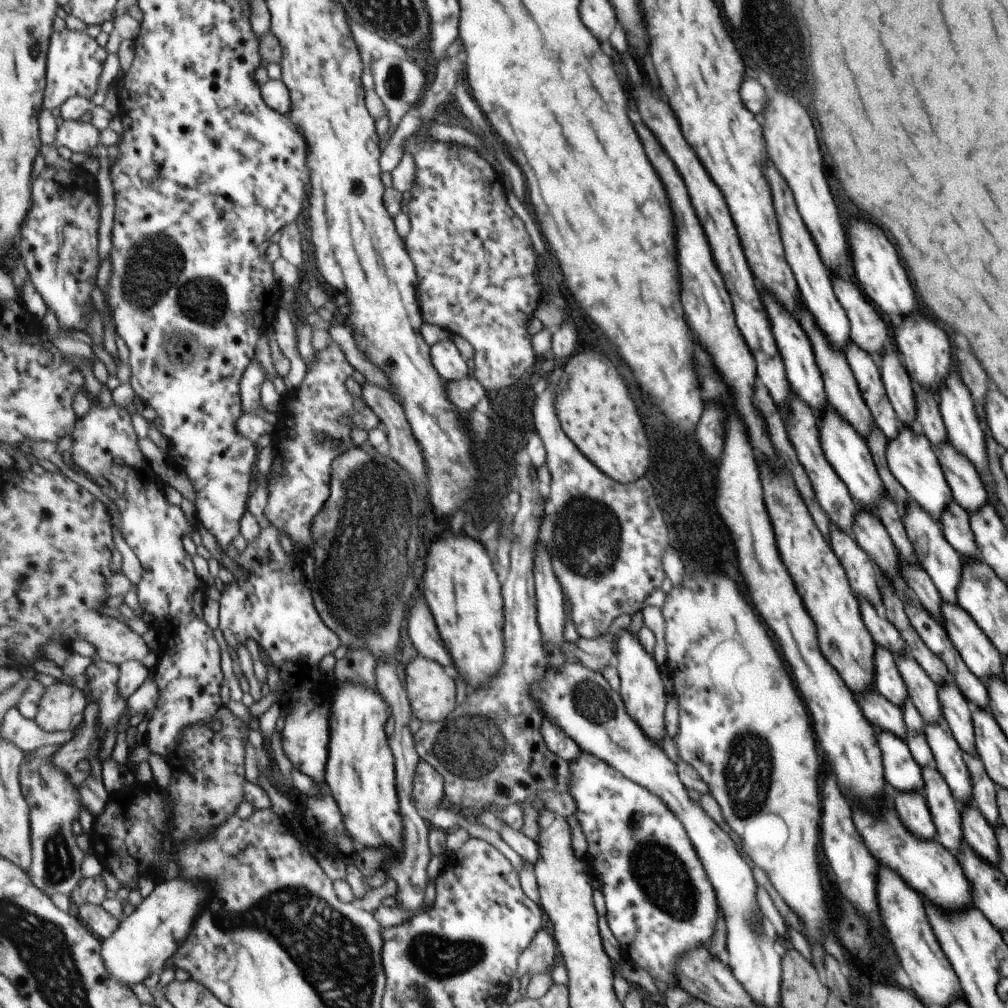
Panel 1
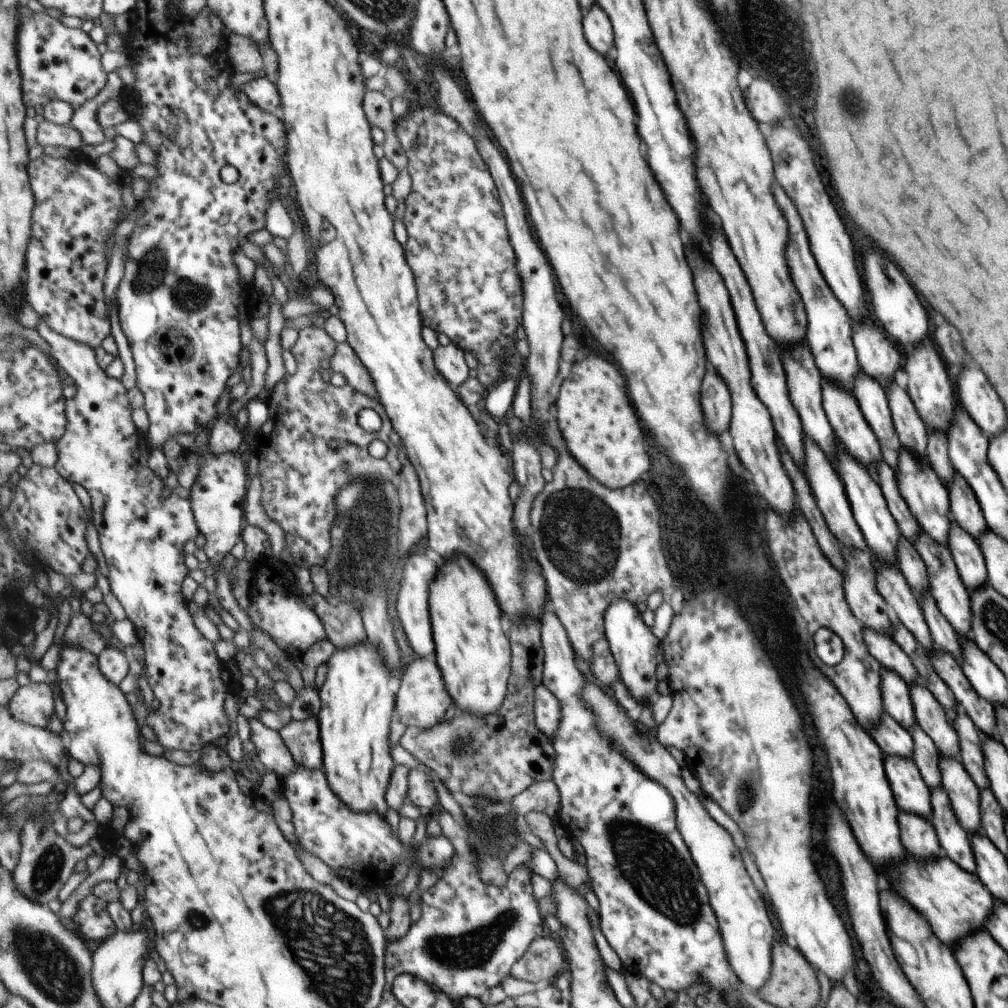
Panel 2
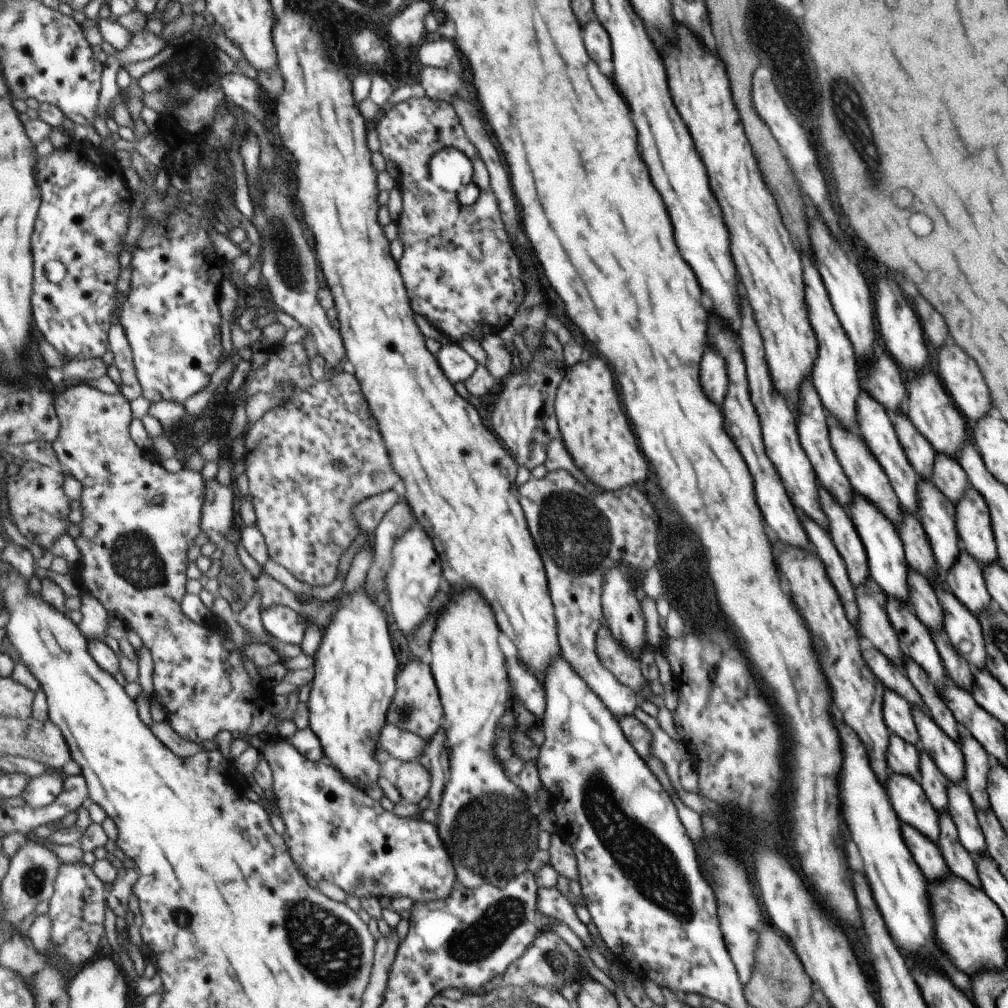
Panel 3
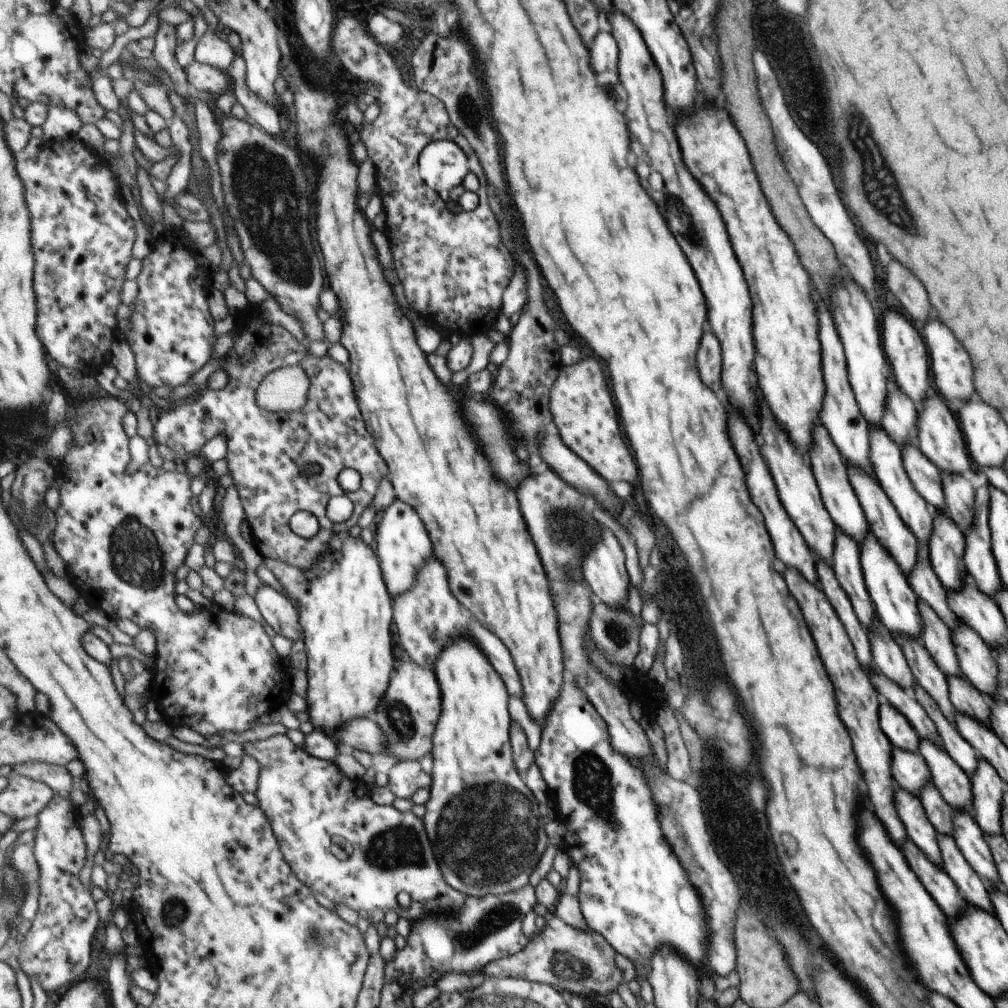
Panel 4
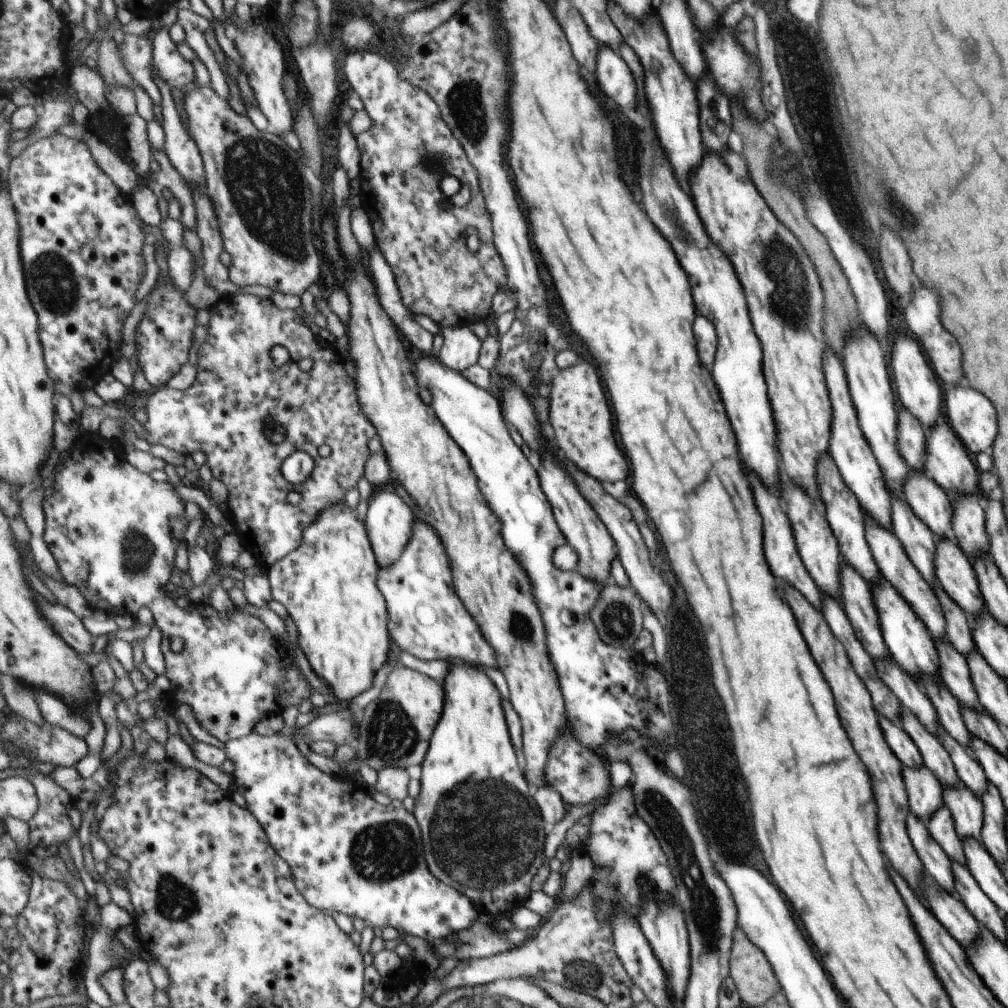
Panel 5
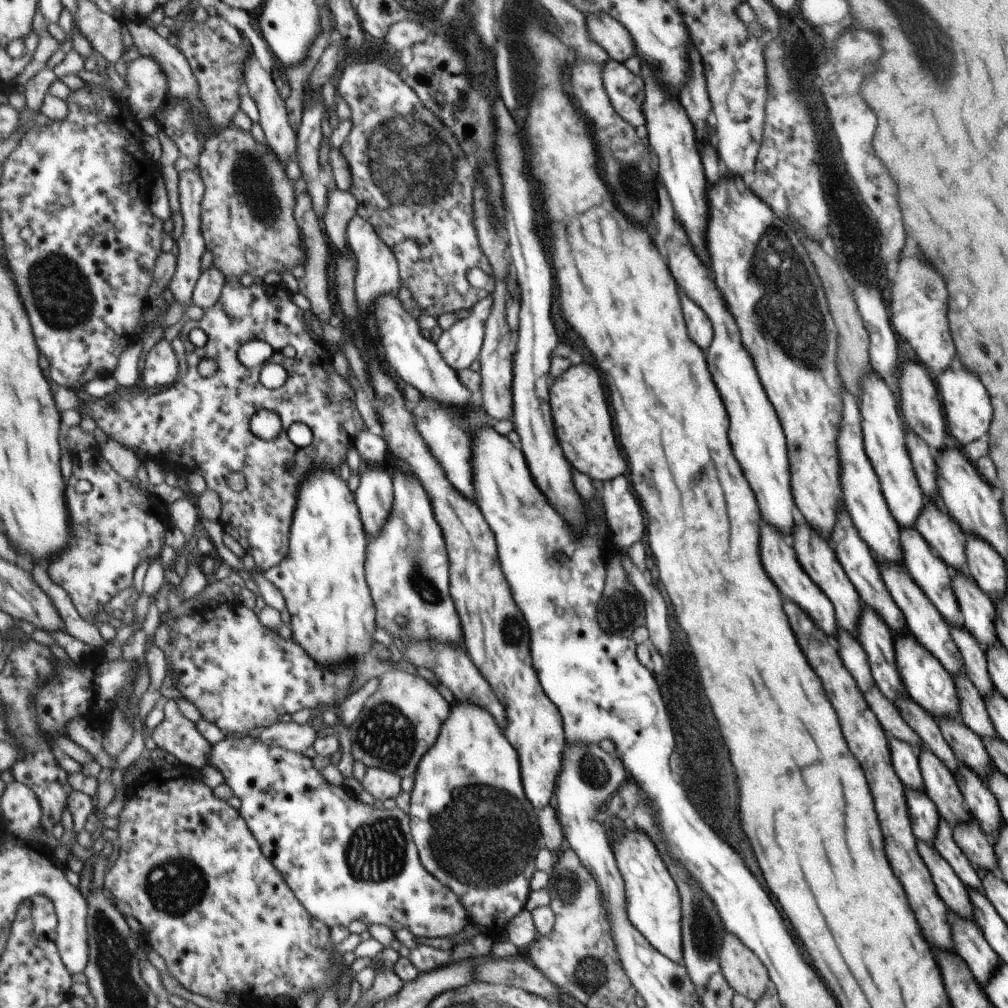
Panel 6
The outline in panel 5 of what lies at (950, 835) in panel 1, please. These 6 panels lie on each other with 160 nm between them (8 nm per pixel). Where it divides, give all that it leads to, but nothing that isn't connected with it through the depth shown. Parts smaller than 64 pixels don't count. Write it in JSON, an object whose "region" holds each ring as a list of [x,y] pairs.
{"region":[[[952,862],[952,868],[957,898],[966,905],[979,925],[987,928],[988,931],[991,931],[991,934],[1004,942],[1006,939],[1005,922],[998,905],[982,891],[981,886],[971,876],[965,864]]]}

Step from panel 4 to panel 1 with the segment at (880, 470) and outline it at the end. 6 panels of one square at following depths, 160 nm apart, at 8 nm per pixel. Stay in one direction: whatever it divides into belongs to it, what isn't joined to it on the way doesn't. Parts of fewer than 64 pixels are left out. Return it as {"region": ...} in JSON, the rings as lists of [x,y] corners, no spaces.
{"region":[[[850,338],[847,339],[844,348],[846,359],[853,370],[855,380],[858,381],[862,399],[870,409],[874,424],[879,427],[886,440],[893,438],[901,424],[888,401],[879,369],[871,361],[870,354],[859,348]]]}

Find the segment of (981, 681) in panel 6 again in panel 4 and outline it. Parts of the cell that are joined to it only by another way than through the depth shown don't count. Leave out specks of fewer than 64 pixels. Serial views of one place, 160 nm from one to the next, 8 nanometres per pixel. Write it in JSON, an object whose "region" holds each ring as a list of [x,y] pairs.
{"region":[[[926,542],[917,545],[915,564],[905,577],[917,597],[925,601],[952,631],[959,620],[948,607],[945,588],[931,568]]]}

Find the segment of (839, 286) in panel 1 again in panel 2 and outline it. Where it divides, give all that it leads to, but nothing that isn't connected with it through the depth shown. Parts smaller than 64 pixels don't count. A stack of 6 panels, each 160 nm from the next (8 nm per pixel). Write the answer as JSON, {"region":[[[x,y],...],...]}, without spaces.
{"region":[[[865,322],[853,323],[853,345],[857,352],[858,368],[876,381],[889,384],[893,373],[902,364],[897,354],[897,345],[885,336],[883,330],[877,330]]]}

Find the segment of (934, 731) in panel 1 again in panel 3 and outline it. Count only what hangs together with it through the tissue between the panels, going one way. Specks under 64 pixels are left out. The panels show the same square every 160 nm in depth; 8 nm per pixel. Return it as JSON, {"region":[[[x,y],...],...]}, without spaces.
{"region":[[[948,782],[946,812],[957,826],[958,840],[963,848],[972,855],[979,856],[986,852],[986,844],[976,817],[976,808],[963,783]]]}

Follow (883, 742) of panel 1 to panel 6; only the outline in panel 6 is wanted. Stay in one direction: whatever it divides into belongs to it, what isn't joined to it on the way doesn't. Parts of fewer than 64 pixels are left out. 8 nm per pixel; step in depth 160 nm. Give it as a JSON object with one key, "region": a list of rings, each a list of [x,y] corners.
{"region":[[[918,840],[919,852],[926,867],[930,869],[930,876],[934,878],[934,885],[939,896],[945,901],[946,908],[956,912],[960,919],[970,920],[973,924],[973,906],[967,888],[957,878],[953,869],[941,855],[933,848],[931,842]]]}

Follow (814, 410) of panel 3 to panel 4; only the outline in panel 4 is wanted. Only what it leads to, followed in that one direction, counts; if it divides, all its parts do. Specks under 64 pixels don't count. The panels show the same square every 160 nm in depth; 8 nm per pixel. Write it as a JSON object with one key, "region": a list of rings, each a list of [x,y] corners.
{"region":[[[819,421],[815,424],[812,434],[813,442],[808,450],[808,456],[811,458],[811,469],[815,474],[815,481],[818,482],[819,492],[822,493],[823,505],[826,505],[826,511],[833,518],[837,531],[843,531],[857,544],[860,544],[867,536],[869,525],[865,513],[862,511],[861,502],[858,500],[854,489],[851,488],[845,461],[830,439],[828,430]]]}

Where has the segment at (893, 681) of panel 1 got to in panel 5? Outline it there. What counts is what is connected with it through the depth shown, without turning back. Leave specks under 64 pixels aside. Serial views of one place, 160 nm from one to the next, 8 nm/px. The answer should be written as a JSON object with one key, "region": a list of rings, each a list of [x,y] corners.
{"region":[[[879,718],[881,732],[891,752],[902,761],[904,767],[919,768],[922,766],[922,755],[917,745],[901,726],[894,725],[888,718]]]}

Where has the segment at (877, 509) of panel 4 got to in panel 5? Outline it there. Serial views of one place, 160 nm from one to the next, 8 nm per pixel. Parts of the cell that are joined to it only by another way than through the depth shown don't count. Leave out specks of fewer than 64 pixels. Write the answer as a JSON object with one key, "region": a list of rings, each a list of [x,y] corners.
{"region":[[[863,512],[863,518],[866,540],[869,542],[870,552],[877,562],[882,576],[898,589],[898,593],[903,597],[903,600],[907,601],[907,604],[914,609],[914,613],[919,617],[919,620],[922,620],[923,624],[926,625],[926,629],[933,639],[943,639],[944,616],[941,607],[932,588],[921,578],[919,571],[905,554],[901,541],[892,533],[890,528],[883,528],[874,517]]]}

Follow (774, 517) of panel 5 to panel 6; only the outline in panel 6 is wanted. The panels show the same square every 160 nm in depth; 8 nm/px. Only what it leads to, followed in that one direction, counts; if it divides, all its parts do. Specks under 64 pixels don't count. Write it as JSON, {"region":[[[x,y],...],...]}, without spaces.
{"region":[[[763,524],[763,568],[767,568],[767,572],[771,572],[771,580],[775,580],[775,584],[779,584],[779,592],[783,592],[785,598],[795,600],[795,604],[799,604],[799,608],[803,608],[803,612],[807,612],[807,616],[810,616],[811,620],[815,620],[815,624],[828,637],[833,637],[835,618],[833,618],[831,602],[819,590],[819,587],[811,582],[801,565],[795,560],[795,554],[791,550],[791,546],[787,546],[787,542],[783,540],[781,532],[777,532],[769,524]]]}

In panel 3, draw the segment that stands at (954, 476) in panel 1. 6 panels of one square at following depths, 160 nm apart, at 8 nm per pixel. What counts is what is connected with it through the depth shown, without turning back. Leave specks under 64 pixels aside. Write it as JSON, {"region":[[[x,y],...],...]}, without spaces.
{"region":[[[968,486],[955,502],[955,524],[965,549],[979,566],[993,563],[998,558],[994,543],[990,513],[983,496]]]}

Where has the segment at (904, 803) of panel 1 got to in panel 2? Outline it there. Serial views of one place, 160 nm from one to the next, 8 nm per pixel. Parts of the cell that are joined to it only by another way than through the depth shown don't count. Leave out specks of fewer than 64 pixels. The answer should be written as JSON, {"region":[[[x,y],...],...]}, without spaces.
{"region":[[[899,812],[899,828],[903,828],[903,844],[907,844],[911,856],[933,859],[933,856],[941,854],[937,832],[926,818]]]}

